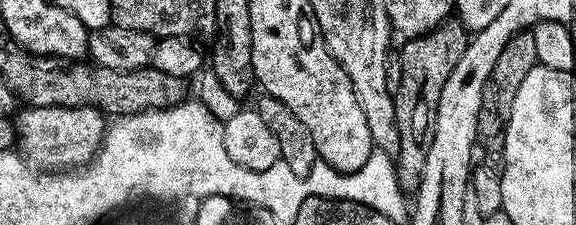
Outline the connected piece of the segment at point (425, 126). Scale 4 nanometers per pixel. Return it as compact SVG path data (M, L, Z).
M459 19L443 21L438 28L424 33L421 37L410 37L398 49L401 59L402 79L394 95L396 106L396 178L405 194L415 194L422 179L422 167L426 167L426 151L434 139L434 119L438 115L438 99L450 71L454 71L462 51L466 51L470 34Z

